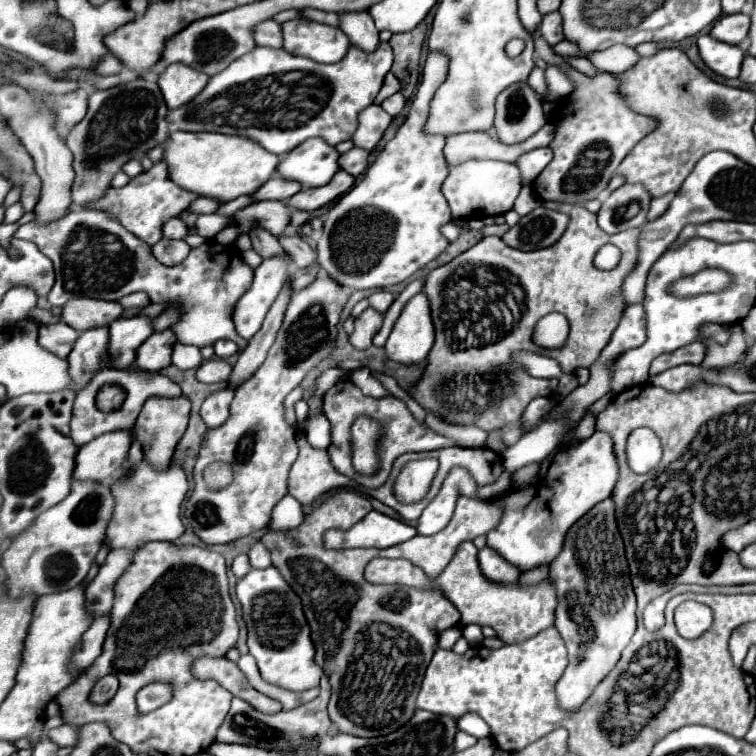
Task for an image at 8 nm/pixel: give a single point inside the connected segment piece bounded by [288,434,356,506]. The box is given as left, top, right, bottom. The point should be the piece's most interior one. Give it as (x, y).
(311, 475)

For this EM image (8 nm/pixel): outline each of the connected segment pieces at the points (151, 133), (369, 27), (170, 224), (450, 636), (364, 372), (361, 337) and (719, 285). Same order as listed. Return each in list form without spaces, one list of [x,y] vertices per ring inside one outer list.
[[[136,78],[110,90],[96,90],[88,100],[88,114],[66,136],[66,146],[74,156],[72,168],[76,174],[70,210],[80,210],[82,206],[102,198],[110,188],[114,174],[120,172],[128,160],[142,158],[154,146],[166,142],[170,132],[166,114],[168,106],[162,92],[150,78]]]
[[[366,12],[344,14],[340,18],[340,28],[344,30],[344,34],[348,34],[350,42],[364,52],[374,52],[376,46],[380,44],[378,30]]]
[[[172,218],[164,224],[164,238],[174,238],[174,240],[180,240],[188,234],[188,226],[184,224],[182,218]]]
[[[454,626],[454,628],[446,630],[446,632],[440,632],[438,646],[440,646],[440,648],[446,648],[446,650],[450,650],[450,648],[456,644],[456,640],[458,640],[460,636],[462,636],[462,626]]]
[[[358,368],[352,372],[350,382],[356,384],[364,396],[372,396],[372,398],[382,398],[388,396],[388,390],[370,374],[368,368]]]
[[[368,308],[366,312],[360,314],[360,318],[354,322],[354,334],[350,336],[350,344],[358,350],[368,350],[372,346],[372,338],[374,334],[380,330],[382,326],[382,314]]]
[[[702,270],[700,274],[694,274],[692,278],[682,278],[680,282],[676,282],[672,286],[672,292],[680,296],[716,292],[716,290],[724,290],[728,282],[730,278],[728,274],[724,274],[724,270]]]

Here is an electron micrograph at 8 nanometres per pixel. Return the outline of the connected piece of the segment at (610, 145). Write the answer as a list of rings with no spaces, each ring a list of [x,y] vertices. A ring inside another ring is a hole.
[[[538,30],[532,36],[540,58],[544,58],[548,64],[564,66],[570,78],[576,82],[576,90],[572,92],[570,102],[560,104],[560,108],[556,110],[554,122],[560,122],[560,130],[556,130],[556,138],[550,146],[554,150],[554,160],[534,180],[534,192],[544,202],[552,200],[560,204],[584,204],[606,190],[612,174],[616,172],[624,156],[646,134],[650,134],[658,126],[658,122],[656,118],[630,110],[620,92],[620,80],[614,74],[600,72],[598,76],[588,78],[578,70],[566,66],[564,58],[552,52],[552,46],[542,38]]]

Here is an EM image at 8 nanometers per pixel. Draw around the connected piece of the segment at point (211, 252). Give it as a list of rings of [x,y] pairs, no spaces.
[[[102,210],[70,212],[50,224],[30,222],[20,226],[14,236],[34,242],[54,262],[56,282],[48,294],[52,306],[64,306],[72,298],[120,300],[122,296],[144,290],[152,302],[174,300],[174,306],[184,306],[184,318],[172,326],[178,342],[204,348],[224,338],[234,340],[240,350],[248,344],[234,330],[232,308],[252,284],[252,268],[242,262],[234,246],[204,242],[200,248],[192,248],[182,264],[164,266],[152,256],[146,242],[124,230],[116,218]]]

